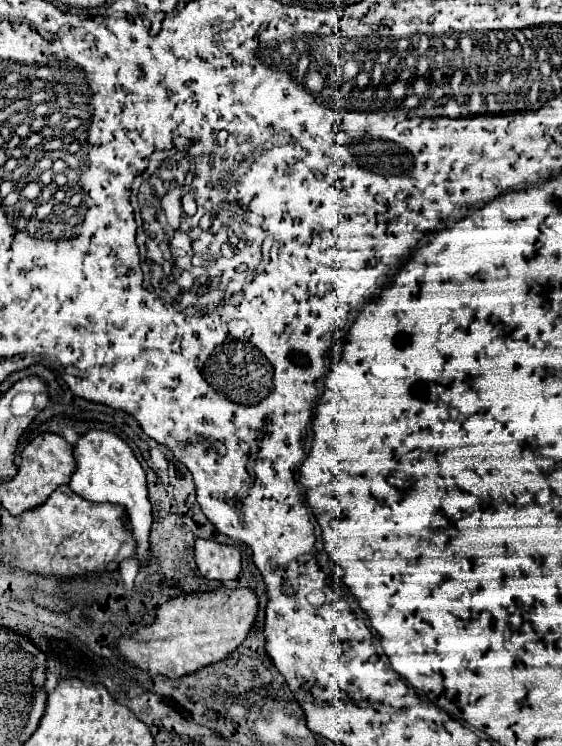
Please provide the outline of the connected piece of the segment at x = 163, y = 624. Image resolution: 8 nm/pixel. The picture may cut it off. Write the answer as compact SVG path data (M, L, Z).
M220 586L212 592L182 594L166 600L156 610L156 620L148 628L140 628L136 634L120 638L116 648L120 656L150 674L164 674L168 678L178 678L200 670L206 664L220 662L230 652L234 652L248 636L256 622L258 596L252 588L228 590Z

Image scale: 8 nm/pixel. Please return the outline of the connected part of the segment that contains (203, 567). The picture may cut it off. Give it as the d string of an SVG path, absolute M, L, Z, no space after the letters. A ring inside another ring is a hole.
M198 538L194 542L194 558L200 574L208 580L236 580L242 568L240 550L228 544L218 544L214 540Z

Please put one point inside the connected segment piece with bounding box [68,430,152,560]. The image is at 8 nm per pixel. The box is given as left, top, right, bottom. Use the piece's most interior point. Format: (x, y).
(106, 470)

